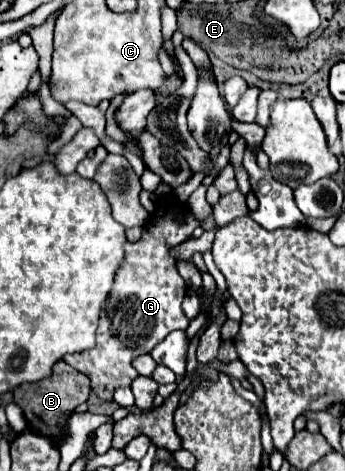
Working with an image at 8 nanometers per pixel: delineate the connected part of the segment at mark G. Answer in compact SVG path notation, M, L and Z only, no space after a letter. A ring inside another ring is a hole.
M173 196L159 200L151 224L143 230L143 238L125 246L125 262L117 270L113 290L101 310L95 348L79 354L67 354L63 358L69 366L83 372L91 380L91 390L101 402L113 402L117 388L131 386L133 358L149 354L153 346L163 342L163 338L167 338L173 330L189 326L189 318L181 310L187 286L175 268L175 260L169 256L169 248L185 242L197 226L199 220L193 218L185 204ZM177 212L185 216L185 224L175 222Z

